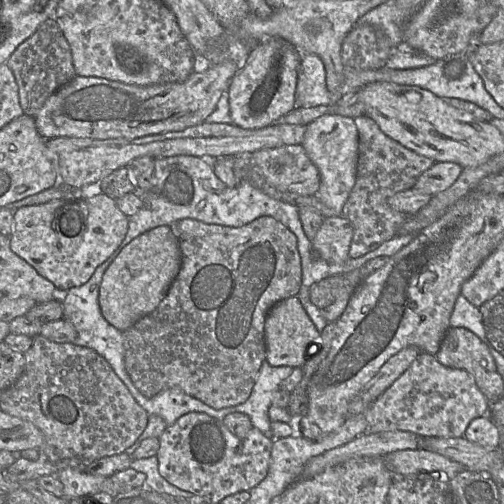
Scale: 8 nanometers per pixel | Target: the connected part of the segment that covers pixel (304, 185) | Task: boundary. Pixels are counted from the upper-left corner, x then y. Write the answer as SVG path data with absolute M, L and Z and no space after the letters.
M302 144L261 149L249 159L263 178L280 191L312 196L319 189L320 172Z

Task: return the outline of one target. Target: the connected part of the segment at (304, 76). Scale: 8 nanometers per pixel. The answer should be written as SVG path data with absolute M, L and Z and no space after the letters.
M302 54L298 66L295 108L334 105L333 97L326 86L326 71L322 60L315 54Z

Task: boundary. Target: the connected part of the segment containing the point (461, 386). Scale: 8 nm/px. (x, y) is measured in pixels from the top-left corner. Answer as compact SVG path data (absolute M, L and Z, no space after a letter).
M420 352L408 369L365 412L367 433L408 431L420 437L464 437L469 423L478 417L489 416L491 402L477 387L474 378L465 370L442 365L436 356Z

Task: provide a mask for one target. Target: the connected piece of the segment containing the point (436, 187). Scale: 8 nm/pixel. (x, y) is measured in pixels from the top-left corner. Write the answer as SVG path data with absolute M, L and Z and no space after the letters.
M434 162L419 176L412 189L434 196L449 188L457 180L462 170L463 168L454 162Z

